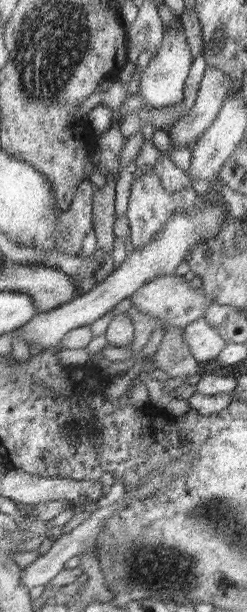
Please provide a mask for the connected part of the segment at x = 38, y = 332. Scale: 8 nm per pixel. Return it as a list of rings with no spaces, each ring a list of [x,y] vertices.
[[[226,203],[207,204],[199,213],[177,213],[172,215],[169,223],[163,227],[154,236],[154,240],[148,243],[143,249],[136,249],[130,252],[126,260],[114,272],[104,279],[95,289],[89,293],[83,293],[76,297],[73,301],[54,309],[53,311],[40,312],[25,325],[21,325],[21,332],[18,333],[28,345],[39,344],[43,350],[51,348],[56,351],[55,355],[59,355],[63,364],[71,367],[89,365],[92,356],[86,350],[70,350],[61,348],[60,345],[63,338],[72,329],[89,326],[95,319],[101,319],[107,311],[111,311],[117,303],[121,303],[123,299],[132,297],[132,295],[150,281],[161,277],[162,275],[173,275],[175,271],[180,269],[181,263],[186,261],[190,251],[208,237],[215,237],[219,234],[220,225],[227,220]]]

